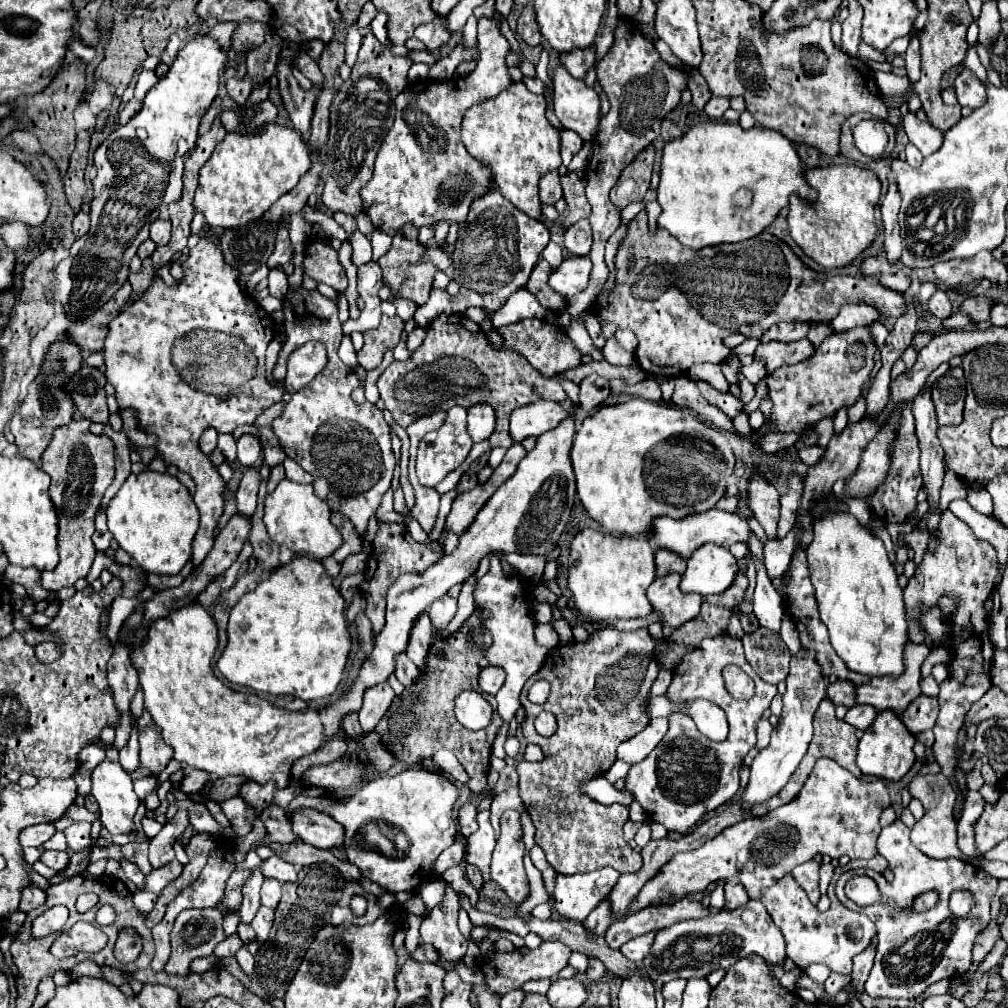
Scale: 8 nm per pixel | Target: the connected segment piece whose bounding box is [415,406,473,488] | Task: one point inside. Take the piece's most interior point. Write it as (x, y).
(440, 452)

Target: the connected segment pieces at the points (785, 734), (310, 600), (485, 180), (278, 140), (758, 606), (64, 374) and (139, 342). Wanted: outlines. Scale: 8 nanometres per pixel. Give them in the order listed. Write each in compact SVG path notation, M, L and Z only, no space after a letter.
M801 646L797 654L791 656L791 670L787 676L787 692L783 694L783 712L779 716L779 724L773 728L771 744L763 748L753 764L751 764L751 782L743 792L743 800L749 806L763 804L771 796L775 796L791 778L791 774L797 770L801 758L807 752L807 746L813 736L813 714L825 698L825 678L821 672L821 666L817 664L815 650Z
M297 554L289 564L277 568L271 578L261 582L253 592L247 592L235 604L229 616L227 634L229 644L217 660L217 668L231 684L273 696L295 696L307 702L321 700L337 690L351 650L351 634L345 618L345 600L341 598L333 580L323 570L321 562L301 554Z
M479 18L479 58L477 68L467 78L459 80L447 80L447 82L435 82L435 80L421 80L411 84L411 88L405 88L401 96L397 96L397 118L393 128L389 130L387 138L383 140L377 160L373 178L361 188L361 200L363 200L363 212L371 218L375 228L385 228L393 237L399 228L405 224L413 224L415 228L429 226L435 228L441 220L445 222L457 222L463 224L469 212L471 202L475 196L481 196L487 184L493 184L493 170L487 164L481 164L481 160L475 160L465 150L465 144L461 142L461 120L469 106L477 102L485 102L487 98L497 96L505 88L513 84L509 70L505 68L505 56L509 52L509 42L499 30L499 20L495 18Z
M263 124L259 134L229 132L199 170L195 210L205 214L211 228L235 228L261 218L271 204L293 190L311 168L311 150L295 128Z
M751 550L747 552L747 556L753 560L753 566L757 570L757 588L755 588L755 598L753 598L753 614L757 616L759 624L769 628L769 630L777 630L781 628L781 618L783 618L783 600L779 596L777 590L773 590L773 582L769 580L759 556L755 556Z
M61 336L59 340L55 340L49 346L49 352L47 352L47 358L43 362L41 372L31 382L31 386L27 390L27 398L21 402L19 412L11 420L11 434L15 438L19 454L23 458L39 462L49 440L53 438L55 428L61 424L67 424L73 418L75 404L71 400L69 390L65 390L65 378L75 376L77 370L81 368L81 364L83 364L81 348L73 340L65 340L65 336Z
M199 240L199 244L189 252L189 260L183 264L183 272L185 272L185 278L179 280L177 286L173 288L167 288L165 282L161 278L157 278L153 282L153 286L131 306L127 308L125 312L121 312L117 318L111 320L109 324L109 334L105 338L105 348L103 348L103 354L105 354L105 376L107 376L107 382L115 388L115 398L117 398L117 404L119 408L135 408L139 412L139 428L147 434L155 434L159 438L157 442L157 450L161 452L161 456L165 458L167 464L173 464L177 466L181 472L187 472L195 486L197 486L197 492L195 492L195 504L199 508L199 514L201 514L201 522L199 522L199 530L195 534L195 540L193 540L193 570L205 560L205 556L209 554L209 550L213 548L213 542L215 542L215 526L217 526L217 520L221 518L223 514L223 492L225 492L225 480L219 476L217 468L211 464L211 460L199 450L199 436L203 434L203 430L207 428L215 428L217 432L233 432L237 426L243 426L243 424L249 424L253 426L255 418L265 410L269 408L271 404L279 402L281 396L283 396L283 388L273 388L269 386L267 382L267 376L265 376L265 350L267 350L267 344L273 340L273 320L269 318L267 312L263 312L263 308L253 300L249 298L239 286L237 286L237 270L233 266L229 266L225 260L223 260L223 254L221 250L207 242L207 240Z

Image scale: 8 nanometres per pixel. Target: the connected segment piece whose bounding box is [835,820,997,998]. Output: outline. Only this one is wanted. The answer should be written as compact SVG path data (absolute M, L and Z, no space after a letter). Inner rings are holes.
M895 820L891 826L881 830L877 848L895 874L893 884L889 884L881 874L873 870L849 870L839 876L835 892L837 898L847 908L855 912L863 912L877 926L877 956L875 956L873 970L865 982L865 992L873 998L917 998L927 990L927 986L943 978L959 978L971 966L971 946L977 932L983 926L987 926L991 918L989 902L997 890L997 880L987 872L977 870L969 862L953 860L953 858L937 860L925 856L919 848L911 844L909 828L901 820ZM855 872L863 872L865 876L871 876L877 882L879 892L883 896L877 904L869 908L861 908L845 896L843 888ZM927 890L937 890L939 900L931 910L915 914L909 908L909 904L913 904L913 900ZM955 890L973 892L975 906L973 912L965 918L957 918L953 916L953 912L949 912L949 896ZM949 918L951 922L945 922Z

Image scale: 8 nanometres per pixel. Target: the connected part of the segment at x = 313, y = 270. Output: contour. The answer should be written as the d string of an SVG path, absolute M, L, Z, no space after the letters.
M311 240L307 244L307 254L303 264L305 264L305 274L309 274L313 280L325 282L337 292L345 292L347 276L343 266L339 264L337 250L329 246L329 240Z

